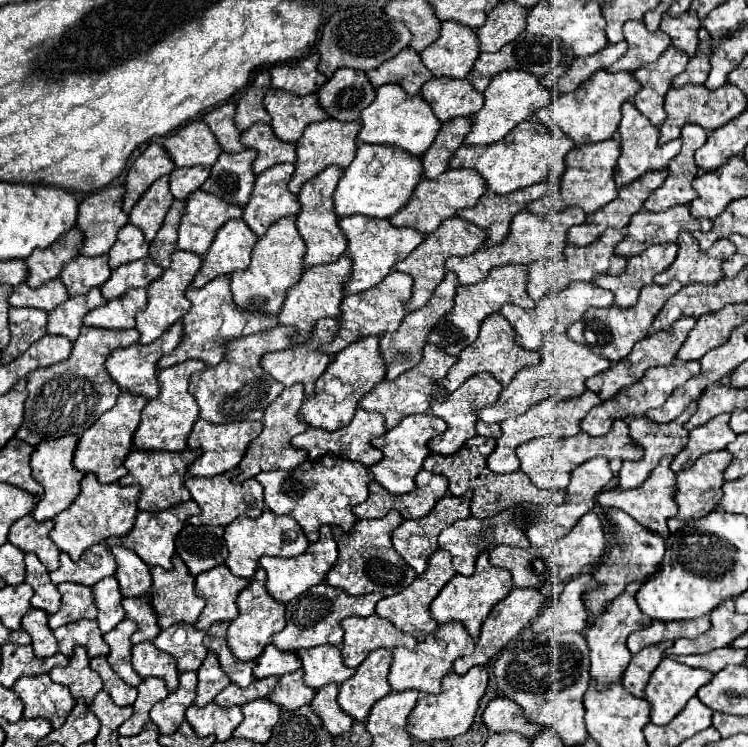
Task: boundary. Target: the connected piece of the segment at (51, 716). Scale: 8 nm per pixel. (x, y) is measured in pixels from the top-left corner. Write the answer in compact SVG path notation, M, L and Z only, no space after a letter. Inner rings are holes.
M48 674L22 676L14 682L12 690L24 702L26 720L46 718L54 730L66 722L66 716L74 708L72 694L62 684L52 682Z

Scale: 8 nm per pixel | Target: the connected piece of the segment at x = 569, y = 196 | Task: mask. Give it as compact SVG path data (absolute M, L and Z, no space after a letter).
M618 138L572 148L566 156L566 172L560 180L560 196L558 196L556 208L564 210L568 206L580 206L586 214L592 214L598 208L602 208L604 204L612 202L618 194L614 178L612 178L618 156L620 156L620 140Z

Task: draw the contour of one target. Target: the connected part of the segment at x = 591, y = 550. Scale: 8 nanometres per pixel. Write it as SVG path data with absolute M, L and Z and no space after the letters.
M594 512L584 514L578 524L560 540L542 546L542 548L512 548L512 546L496 546L490 552L490 564L508 568L512 572L512 582L514 588L534 588L534 590L546 590L558 584L564 584L566 580L578 576L586 566L596 564L596 560L604 554L606 550L606 536L600 518Z

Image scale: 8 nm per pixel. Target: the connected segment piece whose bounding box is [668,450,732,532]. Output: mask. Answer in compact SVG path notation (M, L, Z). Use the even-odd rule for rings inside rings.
M716 450L716 452L706 452L702 454L692 468L686 468L682 472L676 474L676 484L674 484L674 502L678 504L678 514L674 518L668 518L668 528L670 532L680 530L682 526L686 526L690 520L694 518L702 518L708 512L712 512L718 506L718 500L722 496L722 472L726 470L726 466L730 464L732 456L726 450Z

